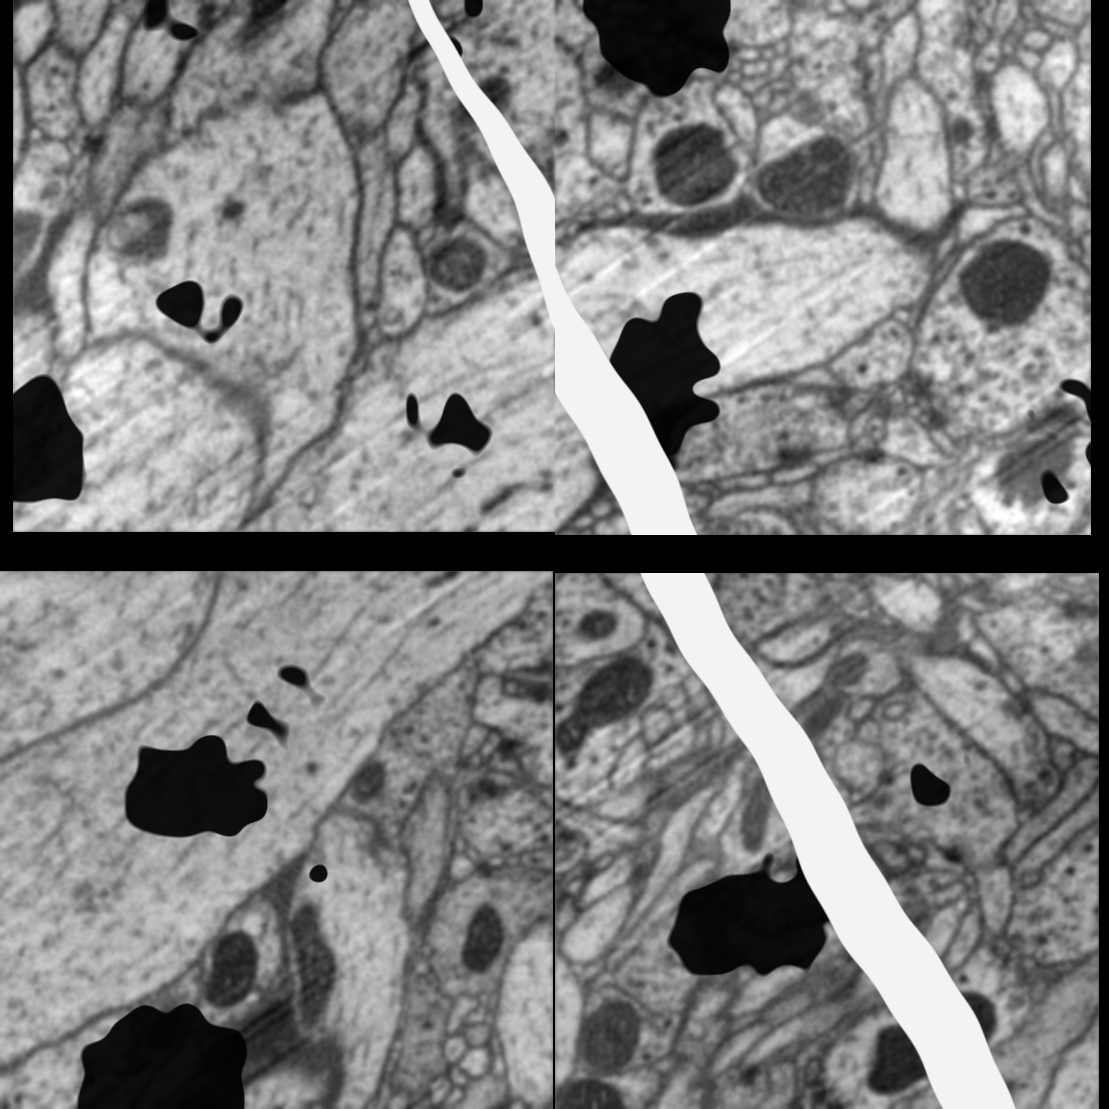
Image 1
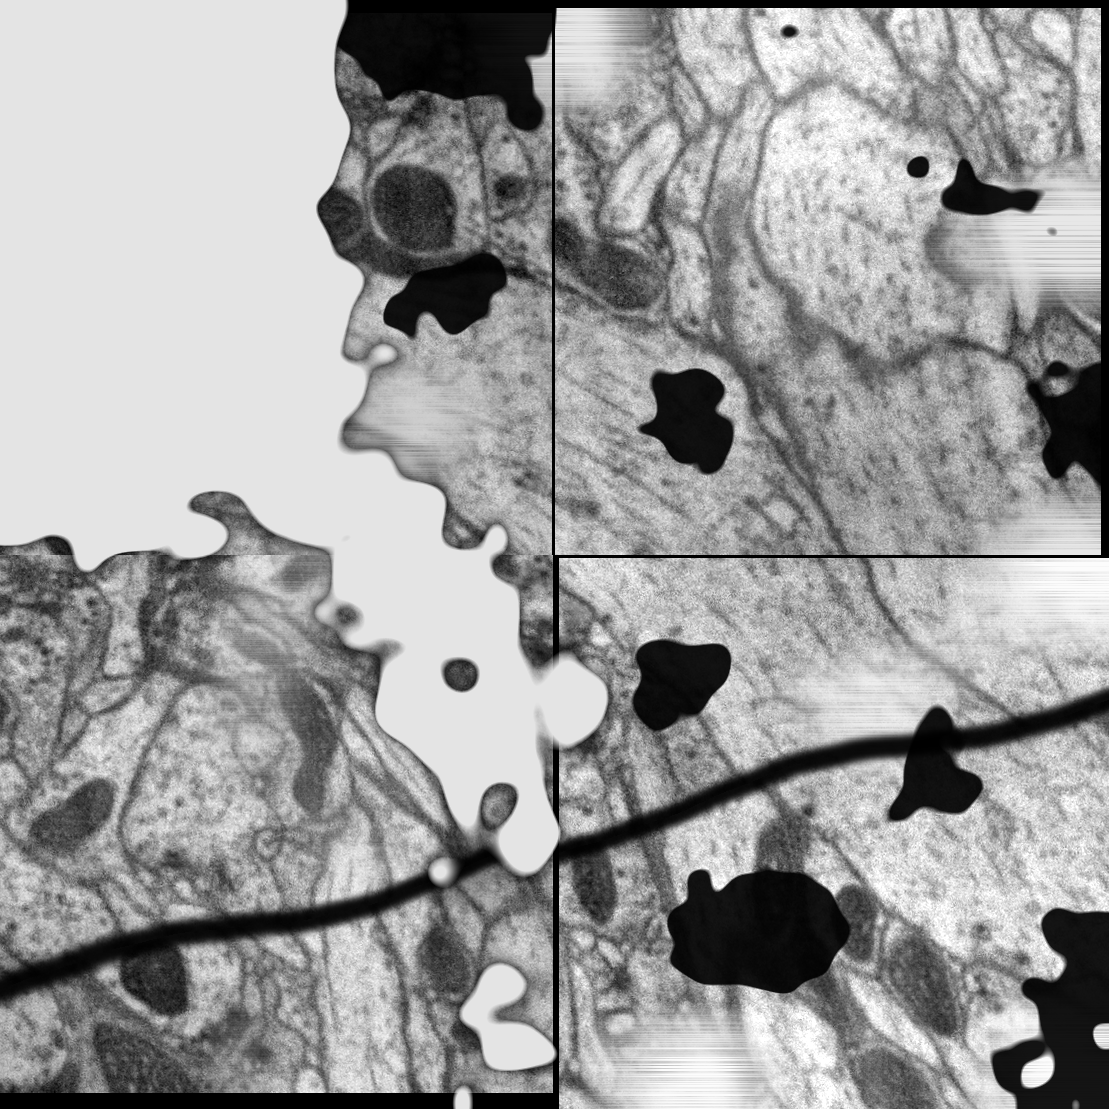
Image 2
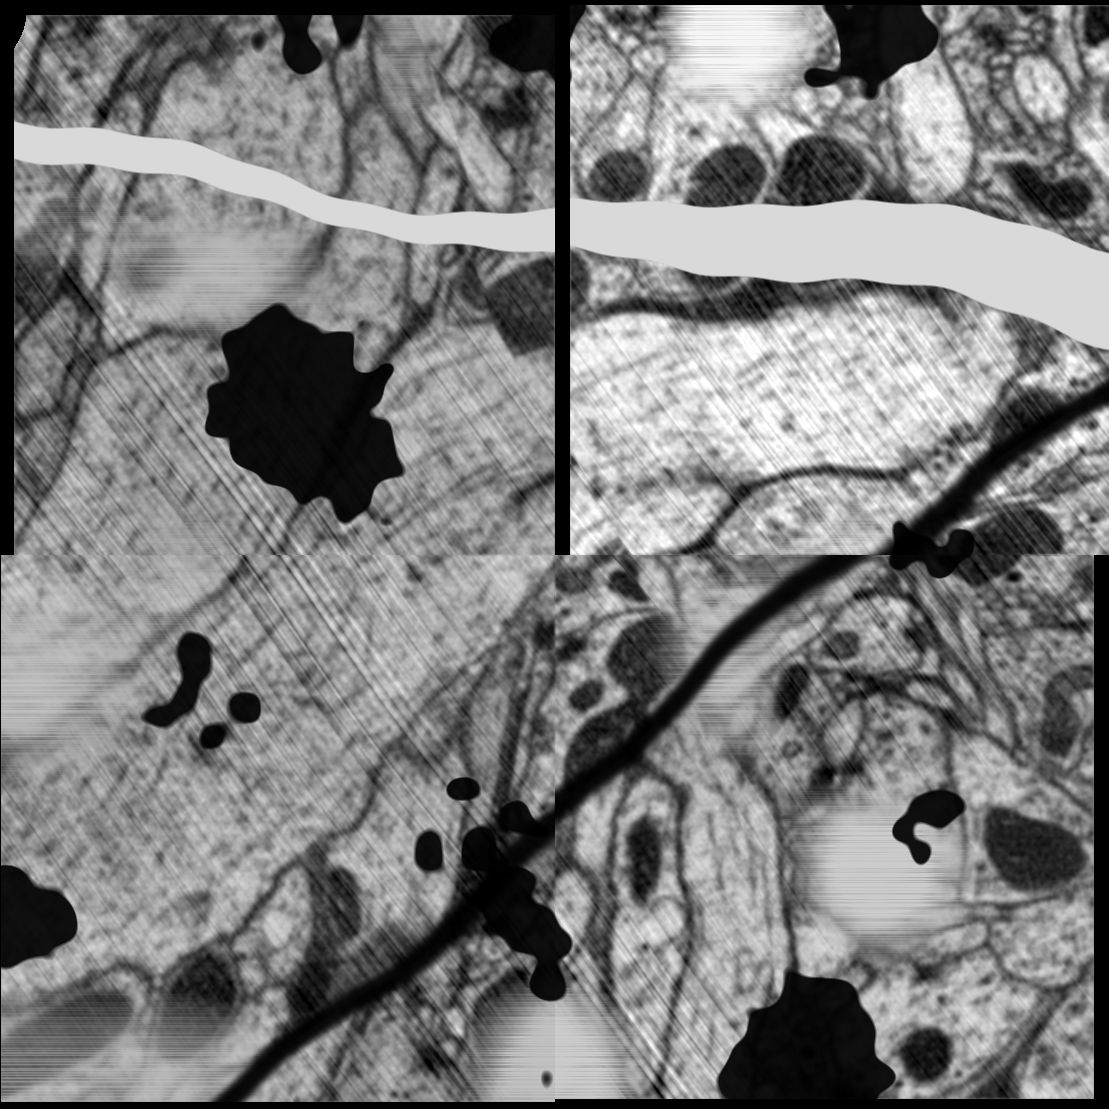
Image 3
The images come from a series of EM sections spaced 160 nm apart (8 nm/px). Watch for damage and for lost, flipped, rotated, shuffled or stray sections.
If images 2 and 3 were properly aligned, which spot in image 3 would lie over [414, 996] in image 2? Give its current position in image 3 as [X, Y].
[645, 1026]

